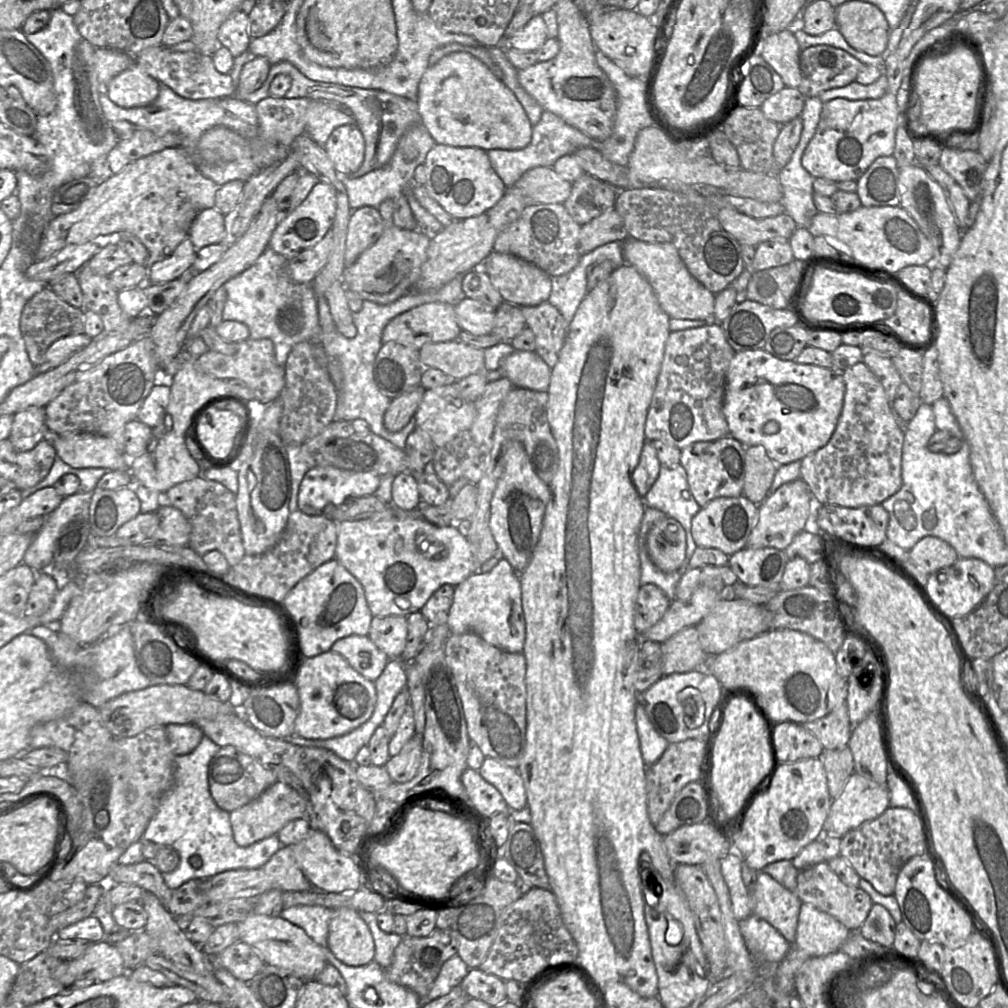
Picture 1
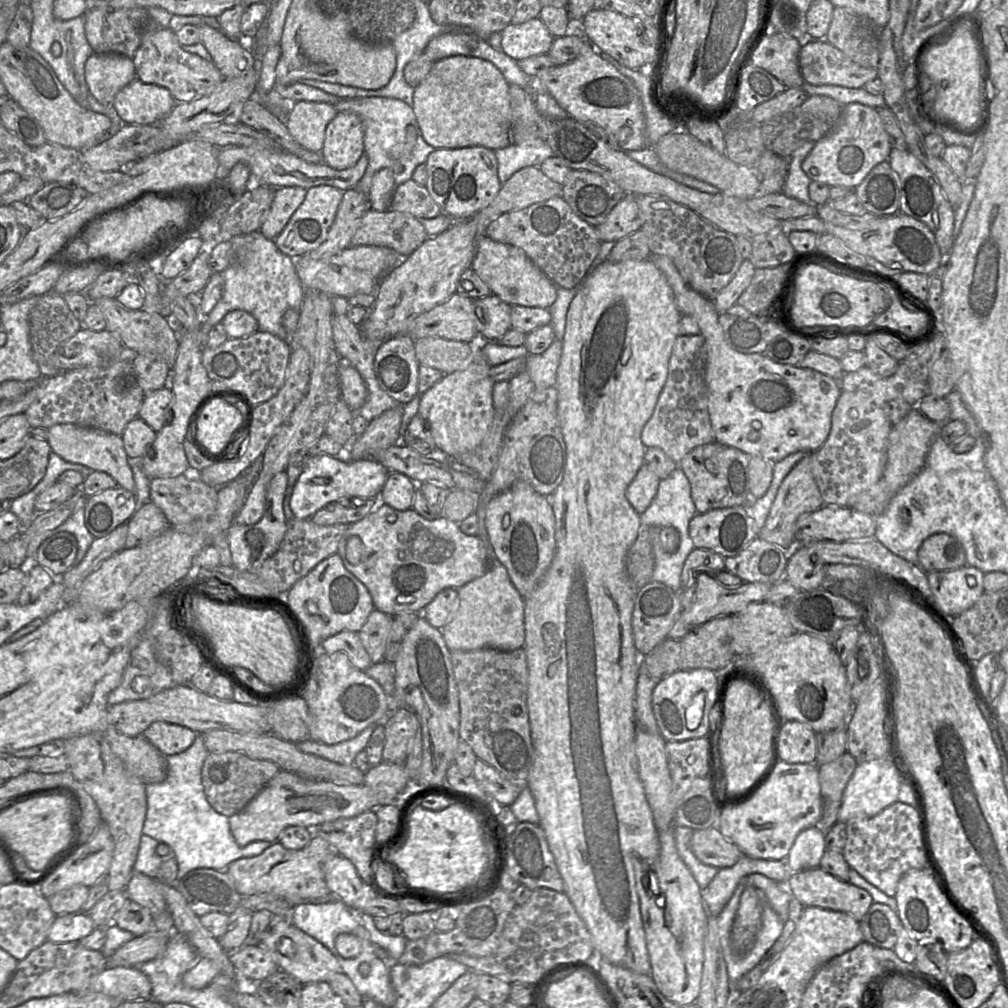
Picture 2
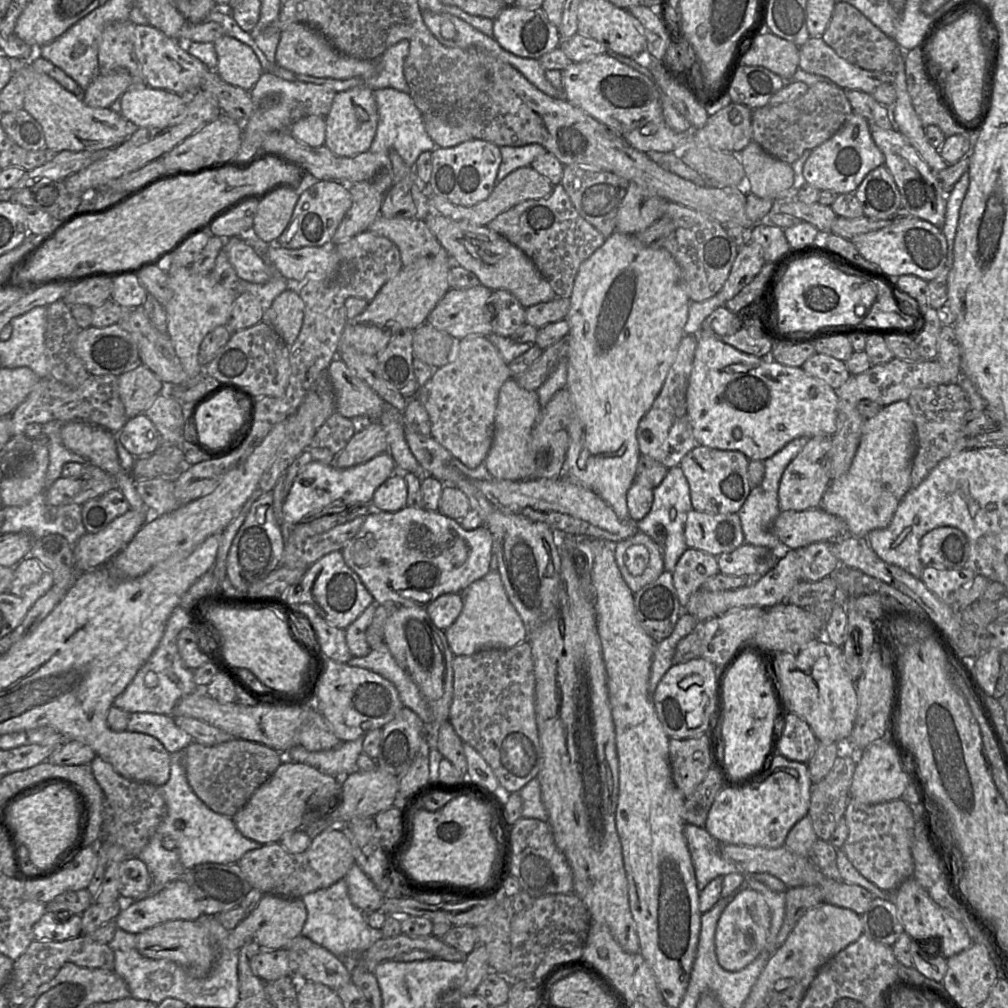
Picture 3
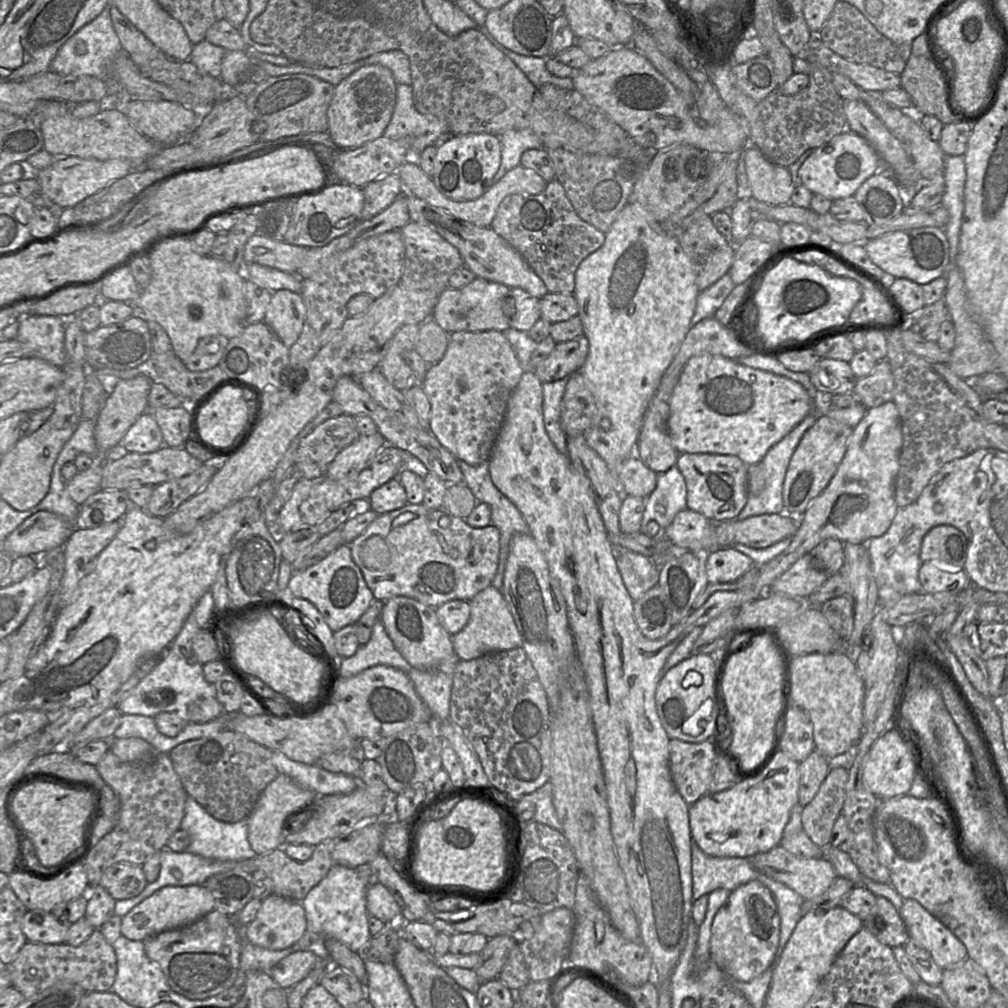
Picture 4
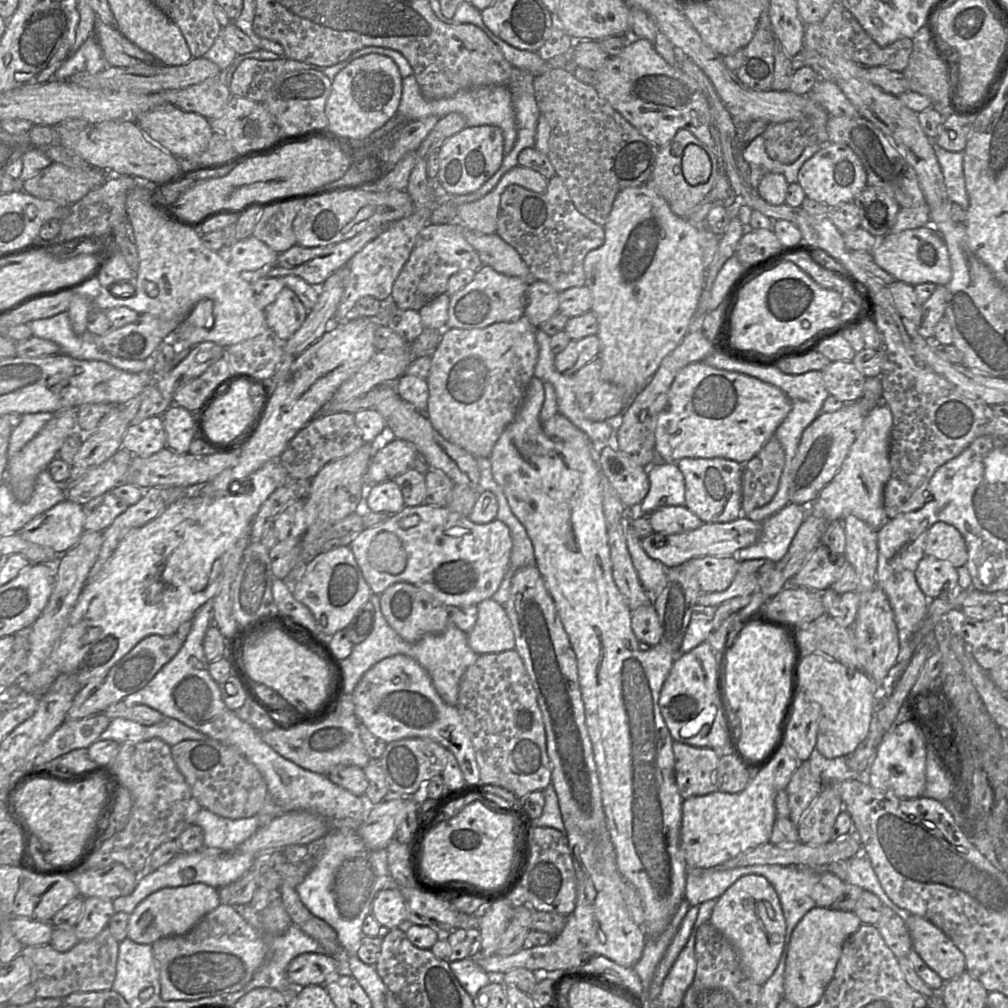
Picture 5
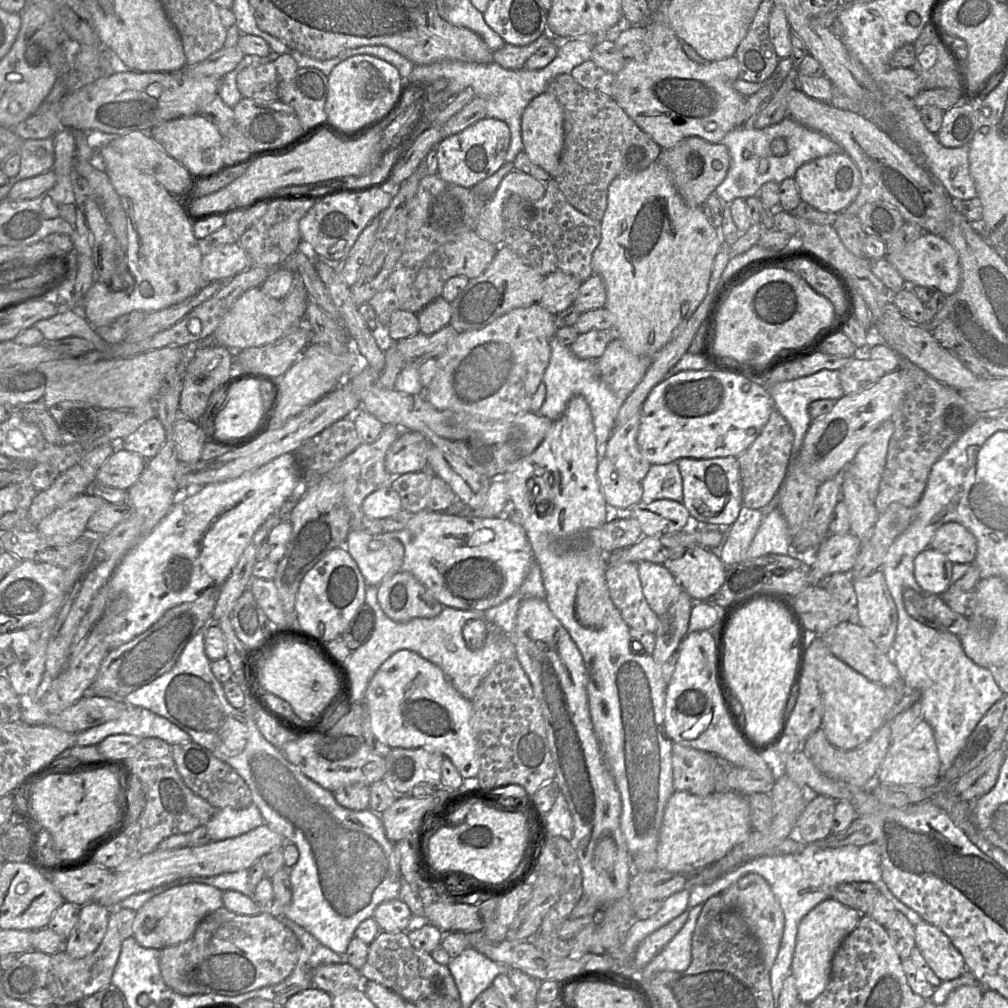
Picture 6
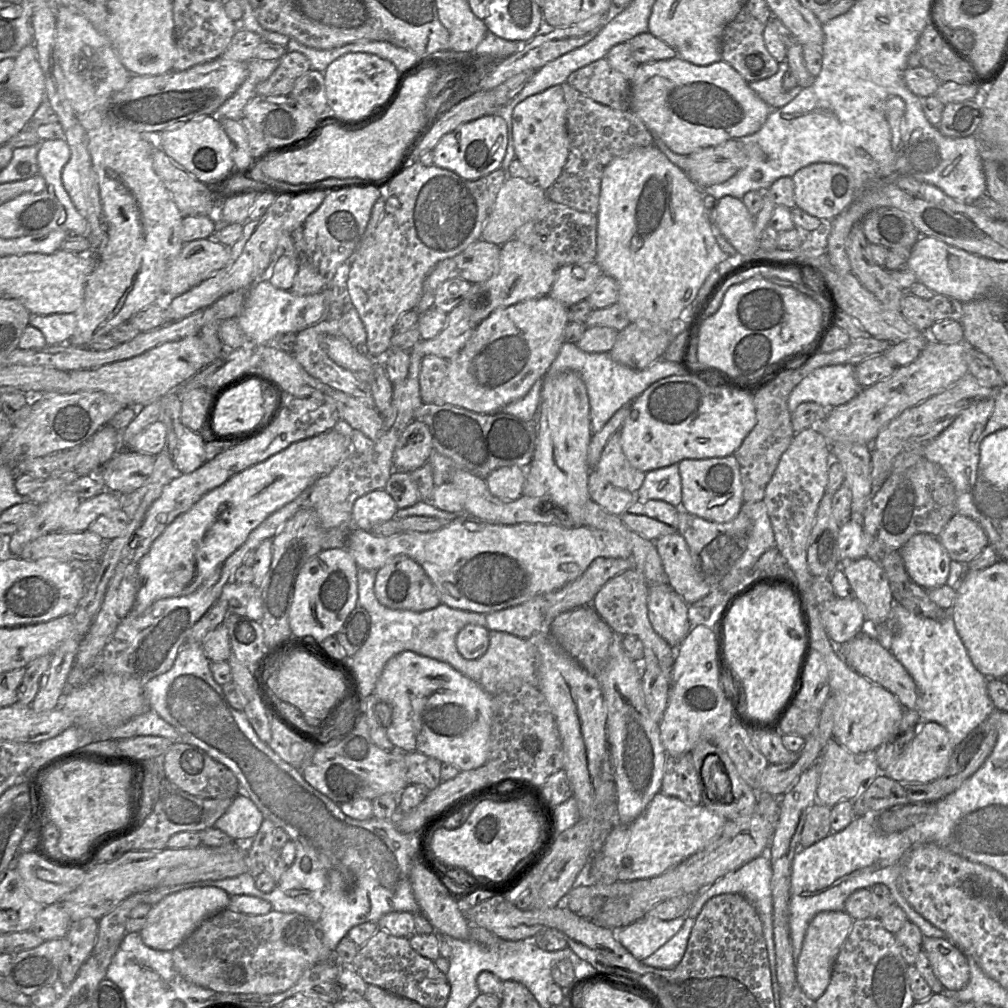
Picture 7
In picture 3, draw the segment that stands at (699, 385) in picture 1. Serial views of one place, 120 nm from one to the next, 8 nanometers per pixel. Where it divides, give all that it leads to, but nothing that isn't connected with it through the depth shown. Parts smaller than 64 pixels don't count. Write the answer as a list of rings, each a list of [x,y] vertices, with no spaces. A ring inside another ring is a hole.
[[[685,335],[682,338],[662,389],[650,410],[640,420],[636,431],[641,455],[660,462],[666,468],[679,466],[682,458],[699,445],[693,435],[686,404],[686,392],[697,344],[698,335]]]

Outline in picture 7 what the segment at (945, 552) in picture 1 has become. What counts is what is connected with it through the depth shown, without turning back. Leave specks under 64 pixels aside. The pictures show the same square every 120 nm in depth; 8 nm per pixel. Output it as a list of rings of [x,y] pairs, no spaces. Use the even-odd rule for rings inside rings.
[[[957,513],[935,537],[944,546],[951,560],[962,564],[974,560],[989,544],[986,532],[977,521]]]

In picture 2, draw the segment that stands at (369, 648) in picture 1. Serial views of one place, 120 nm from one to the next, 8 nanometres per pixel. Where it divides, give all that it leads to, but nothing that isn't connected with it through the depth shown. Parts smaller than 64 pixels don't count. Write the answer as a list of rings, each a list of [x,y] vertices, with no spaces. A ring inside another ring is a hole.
[[[341,631],[328,637],[322,641],[320,651],[328,655],[336,652],[344,652],[350,663],[361,671],[365,671],[372,665],[371,659],[357,632]]]

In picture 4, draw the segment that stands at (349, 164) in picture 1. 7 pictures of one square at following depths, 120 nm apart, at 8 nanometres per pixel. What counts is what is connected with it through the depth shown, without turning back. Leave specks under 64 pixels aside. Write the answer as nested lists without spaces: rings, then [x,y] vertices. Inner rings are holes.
[[[379,64],[357,69],[335,86],[333,98],[327,109],[327,133],[334,144],[333,149],[358,148],[382,136],[394,111],[396,87],[397,83],[390,70]]]

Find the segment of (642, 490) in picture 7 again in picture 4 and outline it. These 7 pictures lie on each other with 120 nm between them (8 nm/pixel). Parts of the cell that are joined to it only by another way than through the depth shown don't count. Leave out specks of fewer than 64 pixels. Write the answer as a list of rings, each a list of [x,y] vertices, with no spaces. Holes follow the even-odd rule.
[[[676,465],[657,473],[656,487],[645,498],[645,509],[640,531],[646,533],[646,525],[655,521],[666,528],[674,516],[686,507],[687,488],[684,477]]]

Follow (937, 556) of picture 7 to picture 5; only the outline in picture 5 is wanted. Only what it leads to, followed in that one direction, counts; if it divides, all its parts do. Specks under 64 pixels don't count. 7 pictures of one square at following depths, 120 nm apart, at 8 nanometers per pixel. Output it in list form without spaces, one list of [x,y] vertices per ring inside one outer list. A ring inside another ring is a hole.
[[[924,556],[915,571],[916,581],[928,598],[945,597],[956,592],[958,573],[949,561]]]

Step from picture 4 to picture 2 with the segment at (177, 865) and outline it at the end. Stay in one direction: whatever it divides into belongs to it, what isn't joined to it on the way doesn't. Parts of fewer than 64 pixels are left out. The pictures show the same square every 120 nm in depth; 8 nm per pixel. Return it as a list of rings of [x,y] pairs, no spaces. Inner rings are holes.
[[[198,735],[194,743],[184,752],[166,756],[167,777],[163,782],[146,785],[147,812],[133,872],[145,874],[153,879],[157,877],[163,862],[163,858],[156,852],[159,843],[165,843],[172,849],[178,864],[177,881],[195,869],[227,870],[235,860],[260,855],[272,844],[267,841],[255,841],[240,847],[236,843],[230,831],[229,817],[215,811],[204,792],[202,767],[209,754],[201,735]]]

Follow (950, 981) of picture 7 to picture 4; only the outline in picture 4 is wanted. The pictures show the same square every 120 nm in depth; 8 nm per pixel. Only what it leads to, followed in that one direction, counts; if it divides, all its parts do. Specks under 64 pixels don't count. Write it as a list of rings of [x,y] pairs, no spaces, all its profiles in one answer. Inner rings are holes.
[[[904,899],[899,914],[910,940],[928,950],[941,969],[957,965],[968,957],[965,945],[918,901]]]

